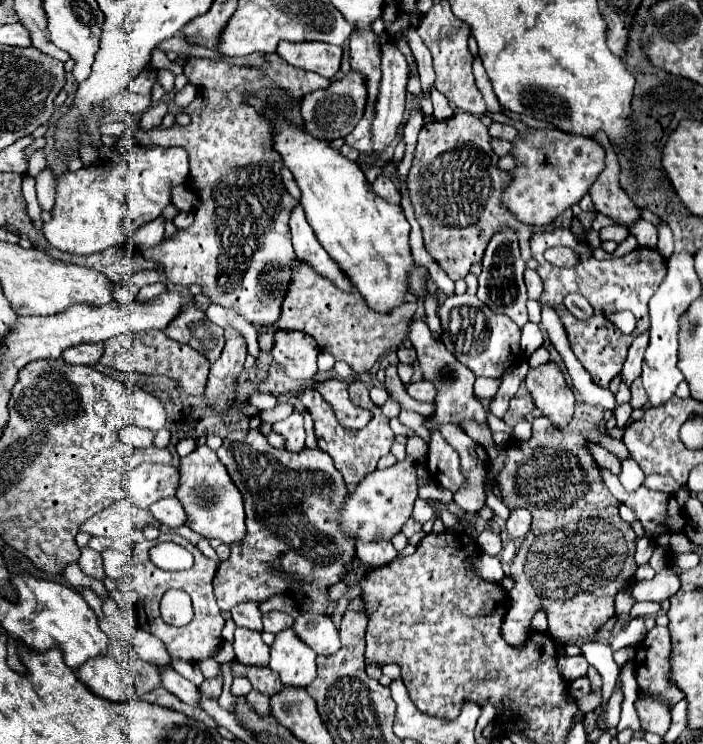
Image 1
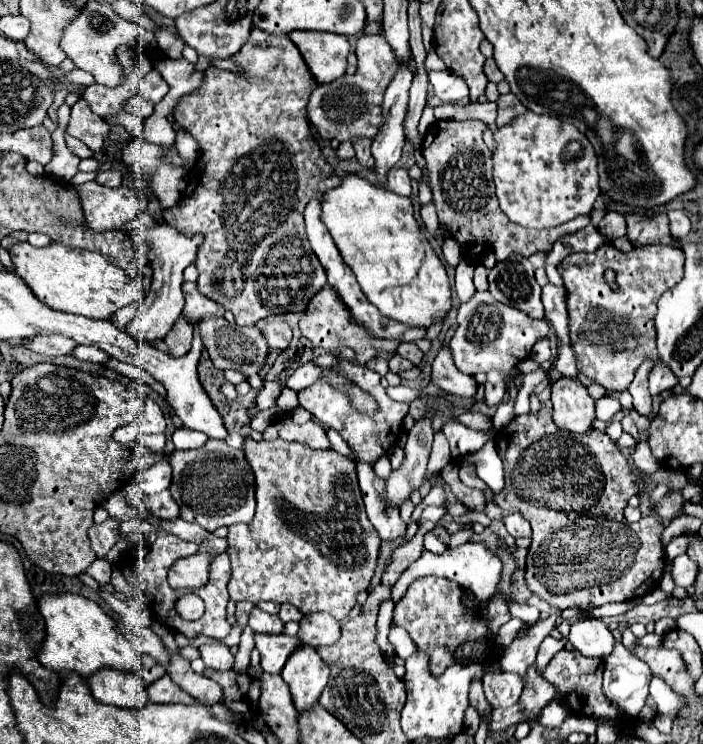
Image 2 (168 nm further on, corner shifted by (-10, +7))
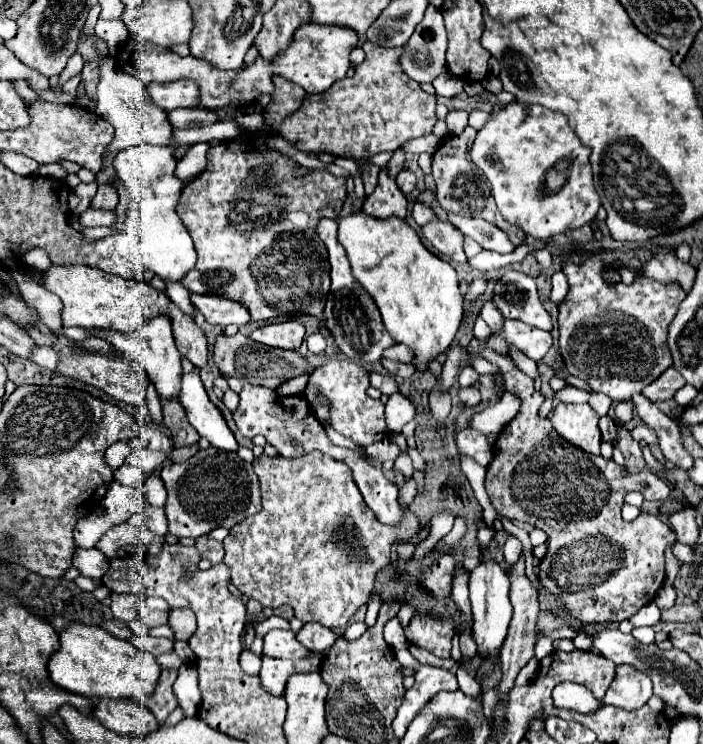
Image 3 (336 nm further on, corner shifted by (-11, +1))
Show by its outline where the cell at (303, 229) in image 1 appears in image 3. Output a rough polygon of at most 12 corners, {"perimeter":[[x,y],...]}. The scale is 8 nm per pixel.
{"perimeter":[[318,219],[332,287],[324,309],[336,345],[374,363],[396,345],[350,273],[336,221]]}

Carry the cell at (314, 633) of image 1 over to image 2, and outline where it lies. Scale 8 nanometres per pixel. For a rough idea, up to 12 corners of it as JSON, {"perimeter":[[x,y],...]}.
{"perimeter":[[329,613],[301,619],[297,637],[311,647],[333,645],[341,623]]}

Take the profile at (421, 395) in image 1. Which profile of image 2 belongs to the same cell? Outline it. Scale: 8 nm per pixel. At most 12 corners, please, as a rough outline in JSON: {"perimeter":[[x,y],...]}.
{"perimeter":[[447,347],[433,363],[431,381],[445,393],[475,397],[477,381],[453,363]]}

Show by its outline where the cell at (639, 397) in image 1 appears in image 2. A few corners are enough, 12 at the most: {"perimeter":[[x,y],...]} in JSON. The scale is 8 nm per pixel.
{"perimeter":[[655,363],[649,375],[651,395],[673,389],[679,379],[663,365]]}

